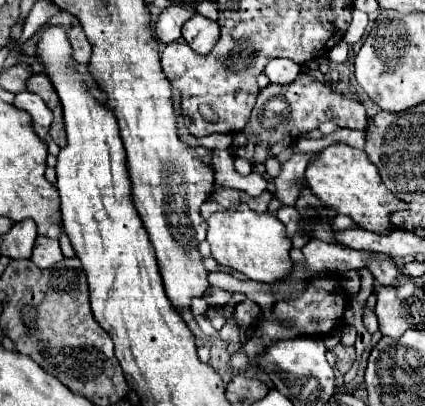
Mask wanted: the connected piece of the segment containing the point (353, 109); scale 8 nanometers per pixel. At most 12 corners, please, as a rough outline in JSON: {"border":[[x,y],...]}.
{"border":[[307,73],[259,91],[247,143],[265,163],[323,121],[367,129],[365,107]]}

